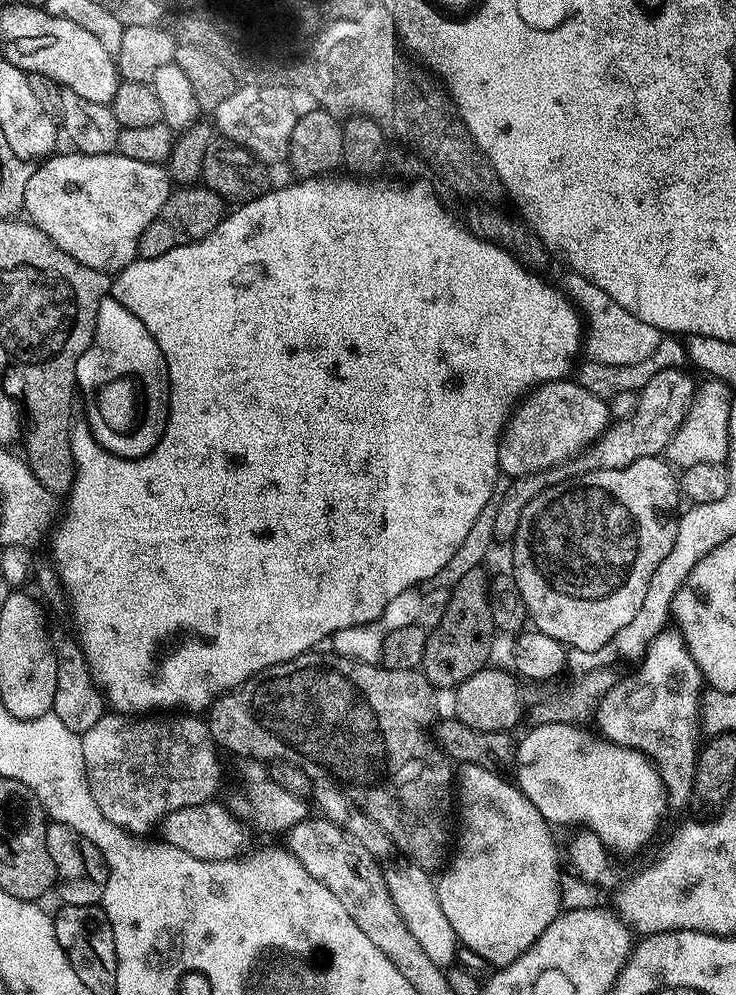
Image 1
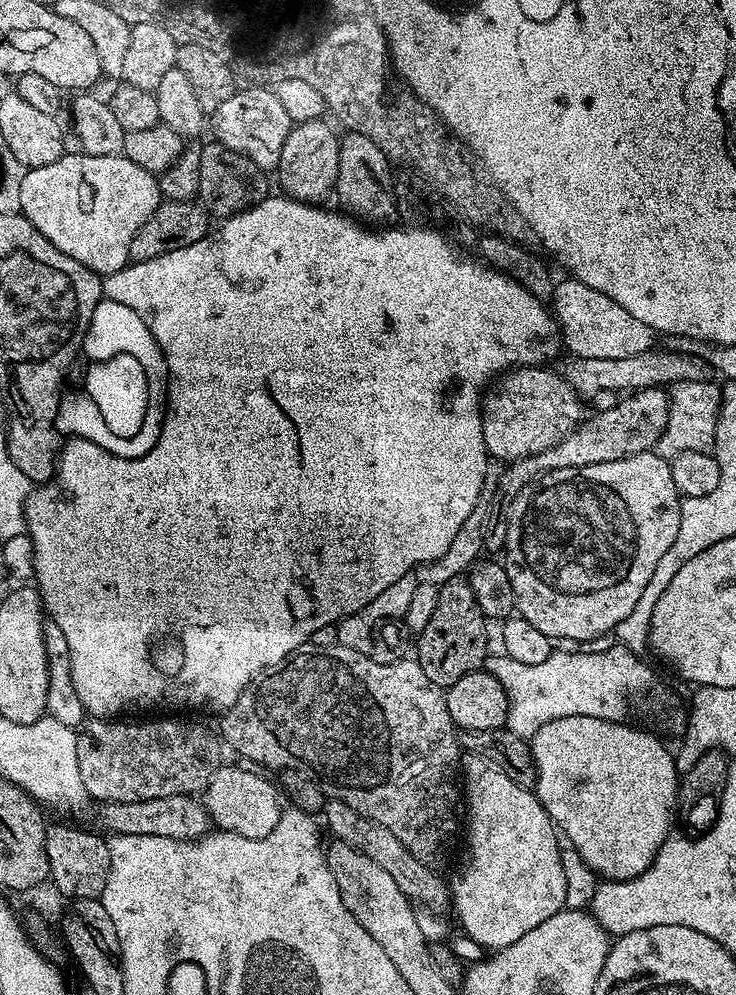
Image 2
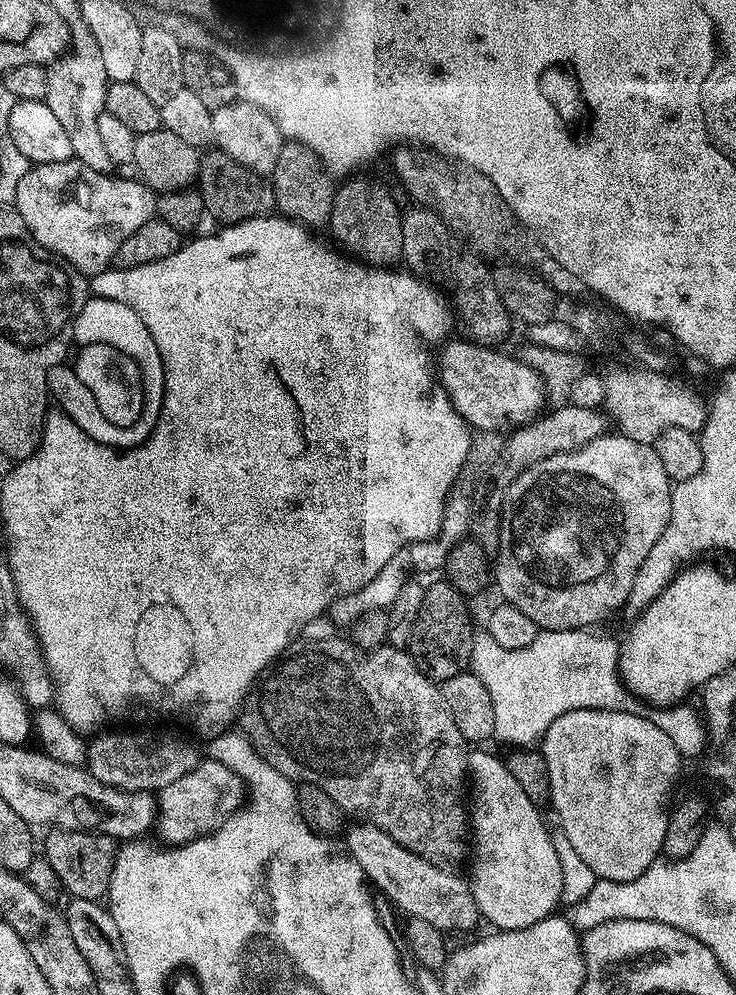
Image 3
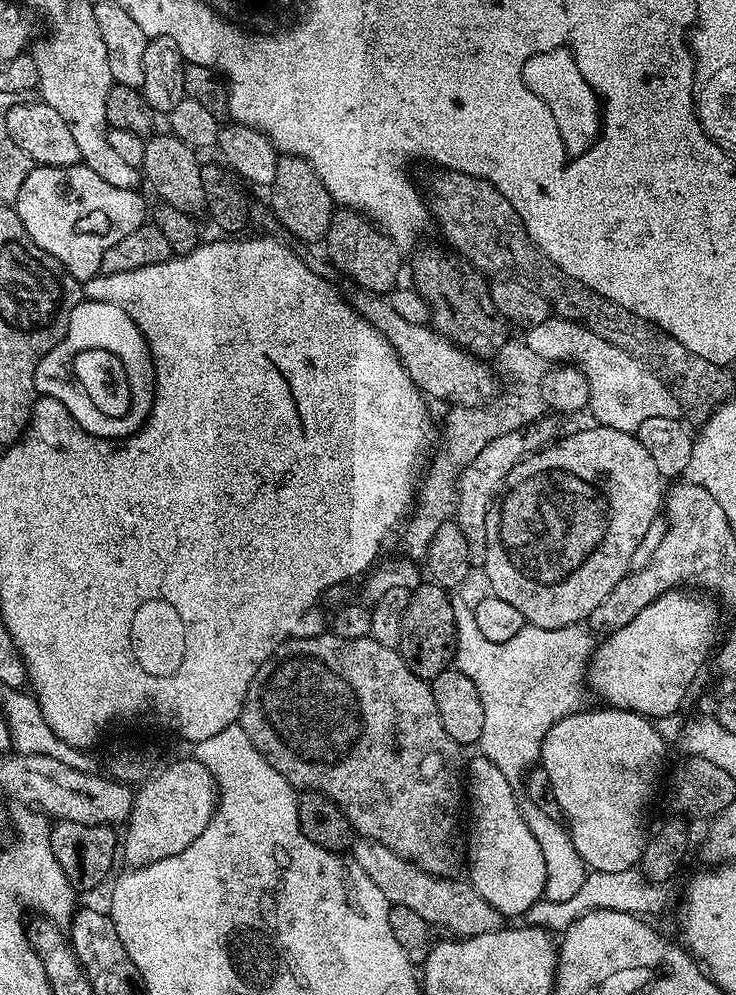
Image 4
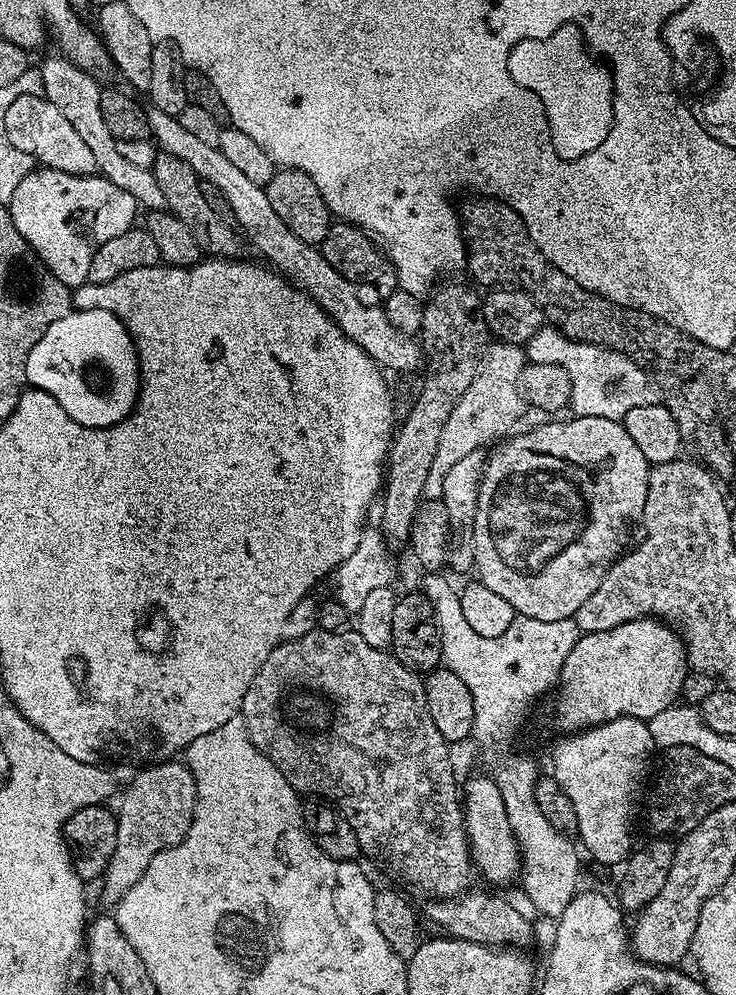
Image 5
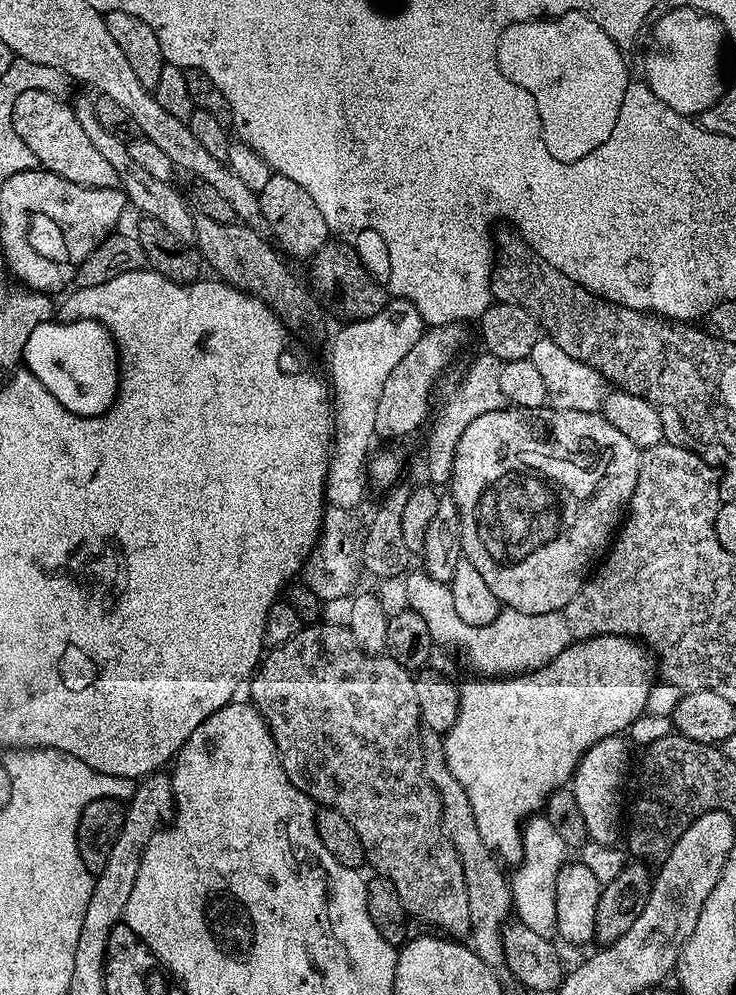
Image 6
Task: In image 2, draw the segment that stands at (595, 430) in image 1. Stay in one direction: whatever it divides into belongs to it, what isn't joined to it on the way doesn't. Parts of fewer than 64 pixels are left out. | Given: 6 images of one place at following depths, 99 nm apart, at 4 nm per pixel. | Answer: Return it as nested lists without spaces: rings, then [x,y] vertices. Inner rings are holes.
[[[517,366],[483,397],[484,441],[493,461],[511,462],[542,454],[542,450],[550,450],[562,442],[562,438],[569,436],[585,419],[581,396],[564,381],[559,371],[550,369]]]

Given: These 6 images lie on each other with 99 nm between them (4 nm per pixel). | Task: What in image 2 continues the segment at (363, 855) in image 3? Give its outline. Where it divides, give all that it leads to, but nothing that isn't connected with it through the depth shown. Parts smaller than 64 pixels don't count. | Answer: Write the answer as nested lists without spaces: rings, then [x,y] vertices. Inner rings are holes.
[[[329,799],[322,816],[323,819],[328,819],[328,828],[335,839],[354,846],[359,852],[366,854],[370,862],[378,862],[378,866],[382,866],[382,870],[386,870],[386,874],[390,874],[390,878],[398,882],[398,890],[402,890],[402,894],[406,894],[409,900],[437,914],[443,913],[444,907],[449,907],[450,888],[446,880],[444,884],[441,873],[418,862],[418,858],[414,858],[414,854],[410,854],[410,850],[406,850],[406,846],[402,846],[402,842],[398,842],[398,838],[394,838],[394,834],[390,834],[386,826],[378,826],[378,822],[358,814],[358,810],[350,810],[350,806],[346,806],[346,802],[341,800]]]

